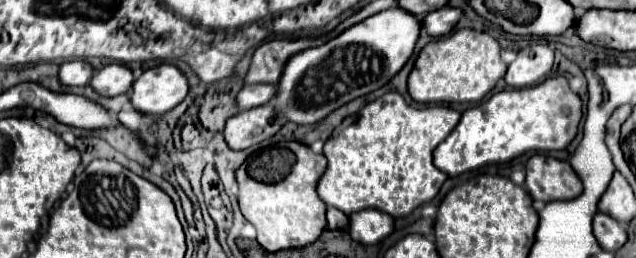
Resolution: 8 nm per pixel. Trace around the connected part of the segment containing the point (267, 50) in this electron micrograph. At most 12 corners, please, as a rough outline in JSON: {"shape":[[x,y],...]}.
{"shape":[[270,40],[252,56],[246,84],[280,82],[294,54],[316,40]]}

